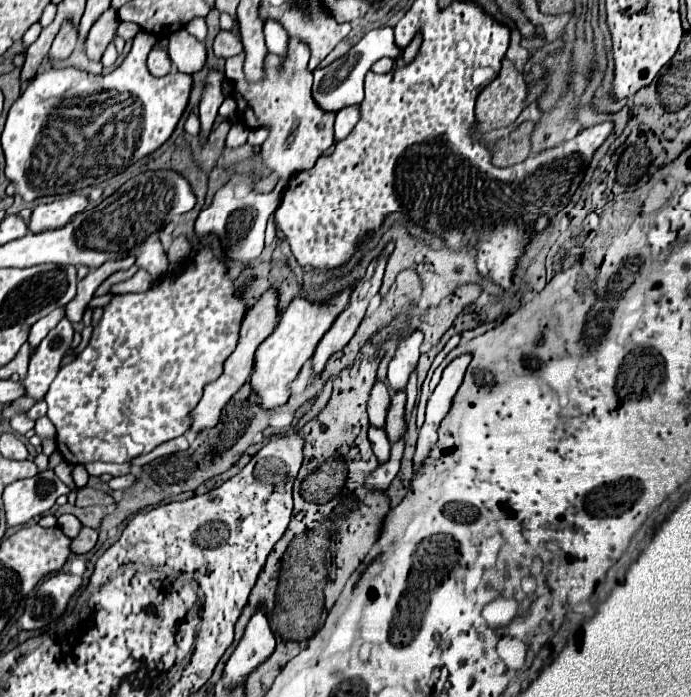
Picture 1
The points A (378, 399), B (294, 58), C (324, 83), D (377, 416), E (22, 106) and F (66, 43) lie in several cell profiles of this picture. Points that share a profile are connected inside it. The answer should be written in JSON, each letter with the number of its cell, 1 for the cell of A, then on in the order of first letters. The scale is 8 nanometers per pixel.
{"A":1,"B":2,"C":3,"D":1,"E":4,"F":5}

